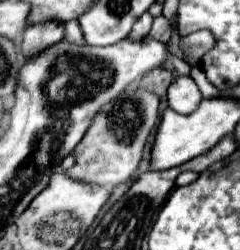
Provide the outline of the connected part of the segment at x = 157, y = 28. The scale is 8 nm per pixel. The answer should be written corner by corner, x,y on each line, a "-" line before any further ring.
157,16
153,20
153,26
151,26
149,36
155,38
155,40
159,40
159,42
167,42
169,36
171,36
171,22
165,16

